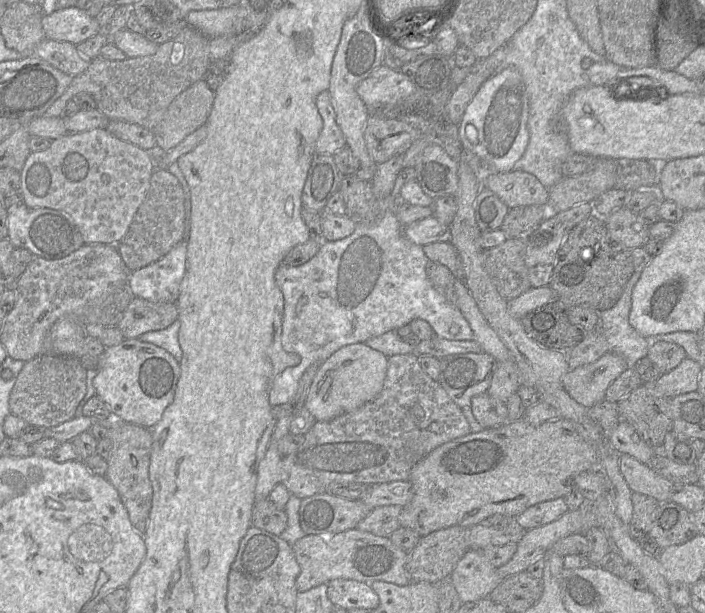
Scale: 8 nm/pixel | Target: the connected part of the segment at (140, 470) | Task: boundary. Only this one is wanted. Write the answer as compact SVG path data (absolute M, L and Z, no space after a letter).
M119 420L111 426L107 436L112 441L112 449L106 460L108 468L105 477L118 491L133 527L143 535L148 525L153 498L149 479L153 443L151 429Z

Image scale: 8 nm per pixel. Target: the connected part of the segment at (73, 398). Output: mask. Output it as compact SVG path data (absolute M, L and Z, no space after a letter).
M43 353L25 362L12 388L9 407L11 413L27 424L50 428L76 415L76 409L87 391L87 369L76 357Z

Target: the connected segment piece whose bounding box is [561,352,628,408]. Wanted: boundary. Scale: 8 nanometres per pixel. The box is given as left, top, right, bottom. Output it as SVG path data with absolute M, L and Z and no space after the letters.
M608 352L593 363L570 369L561 386L577 403L590 408L604 401L609 385L627 368L622 356Z

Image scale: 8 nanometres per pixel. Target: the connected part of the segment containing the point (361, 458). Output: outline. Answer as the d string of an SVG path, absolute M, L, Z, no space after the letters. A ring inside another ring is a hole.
M411 353L407 355L395 355L388 358L387 364L387 374L385 377L384 385L382 391L373 400L365 403L358 409L340 415L329 421L316 421L315 424L309 429L309 431L304 434L304 442L297 450L296 453L290 455L281 455L280 458L280 474L281 481L292 495L297 496L300 499L305 499L307 497L313 496L315 494L327 493L335 486L344 485L348 483L359 483L367 486L372 486L381 483L388 483L398 480L408 480L411 469L424 457L426 457L435 448L455 440L457 438L463 437L471 433L471 429L467 419L462 413L460 407L458 407L453 400L449 397L447 392L443 387L435 380L430 378L420 367L418 357ZM419 404L425 410L425 417L422 421L416 420L411 415L411 408Z

